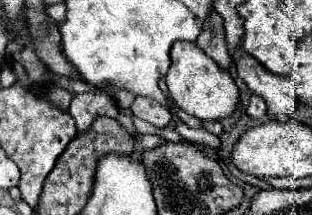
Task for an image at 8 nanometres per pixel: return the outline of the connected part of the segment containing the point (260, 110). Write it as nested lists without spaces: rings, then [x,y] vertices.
[[[251,95],[249,107],[247,107],[247,115],[249,115],[251,119],[259,121],[259,119],[263,119],[263,117],[265,117],[265,113],[267,113],[267,107],[265,107],[263,99],[261,99],[261,97],[257,97],[257,95]]]

